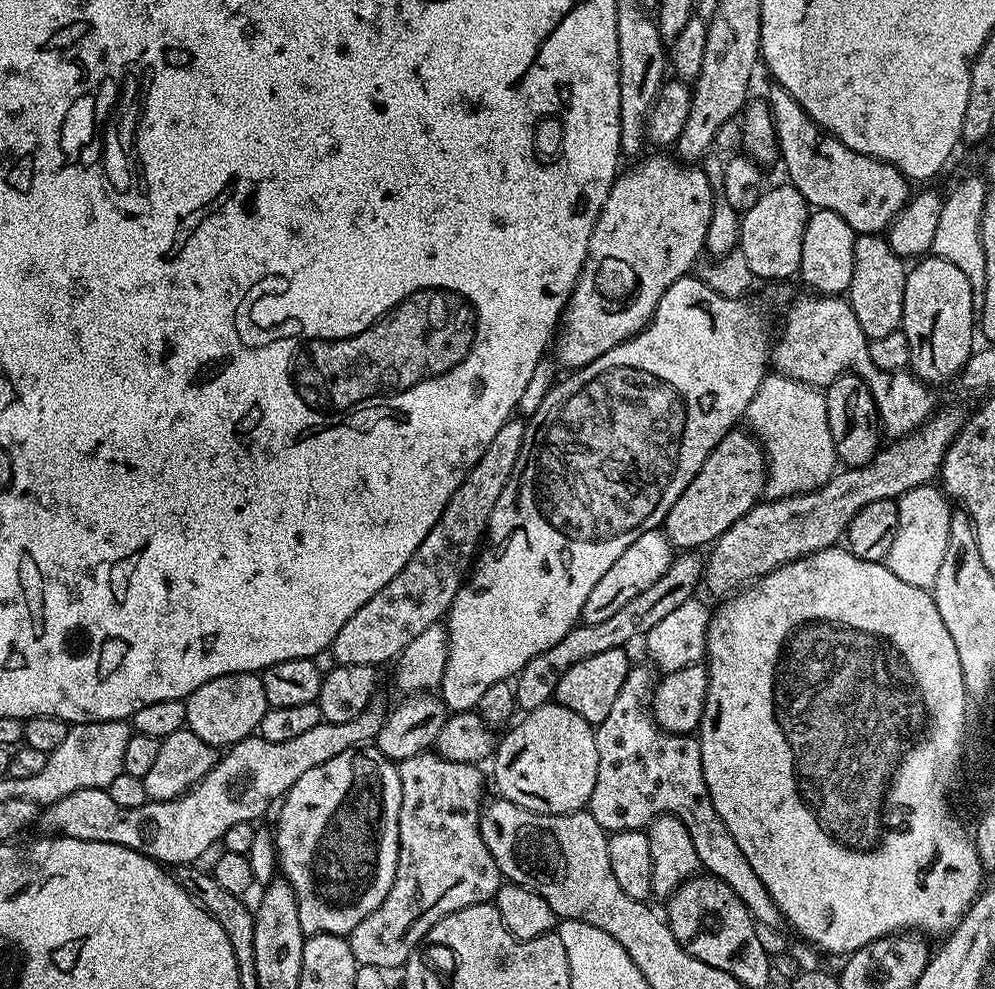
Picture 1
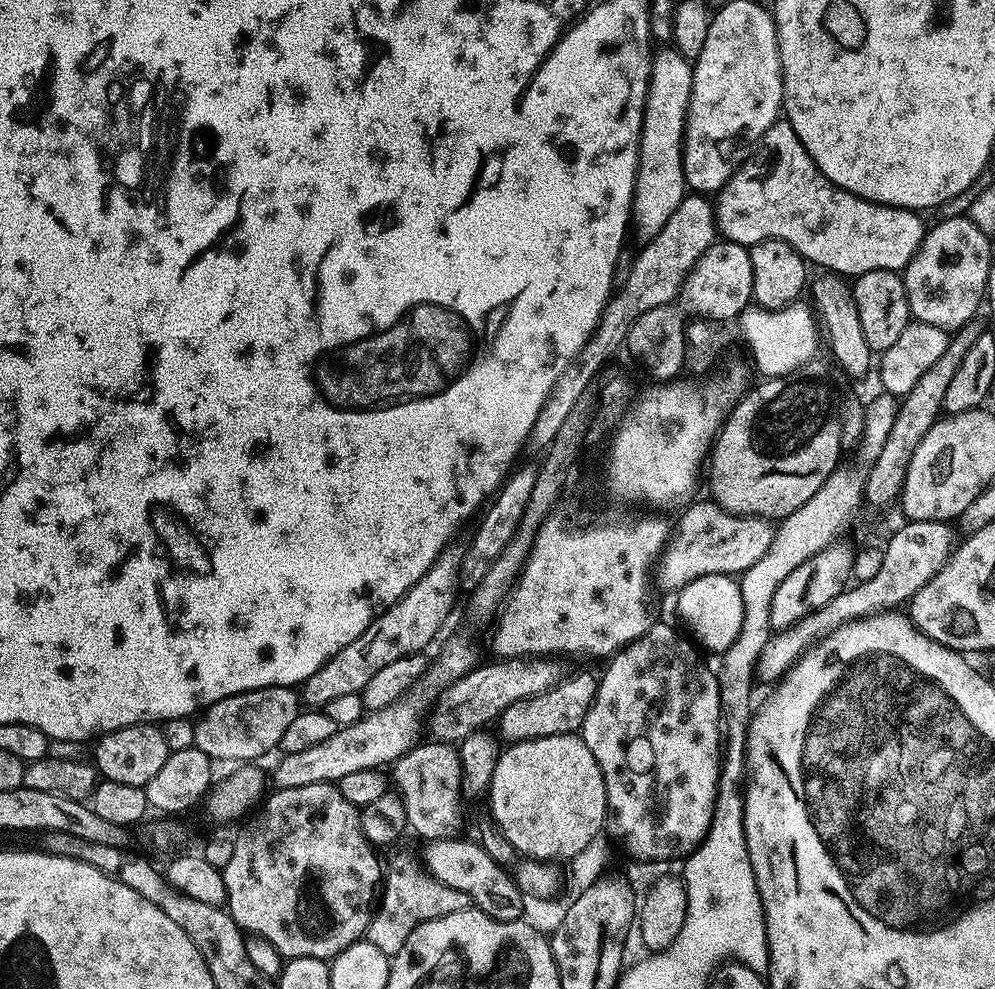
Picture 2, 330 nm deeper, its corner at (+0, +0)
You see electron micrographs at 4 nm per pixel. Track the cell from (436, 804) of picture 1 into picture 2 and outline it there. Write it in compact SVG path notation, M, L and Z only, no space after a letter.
M396 856L389 864L387 861L382 876L382 891L368 924L366 938L389 958L402 950L406 938L410 938L410 934L414 934L414 930L422 926L422 922L454 914L454 910L462 910L470 904L468 896L462 894L462 890L454 890L438 882L417 861L416 864L408 856Z

